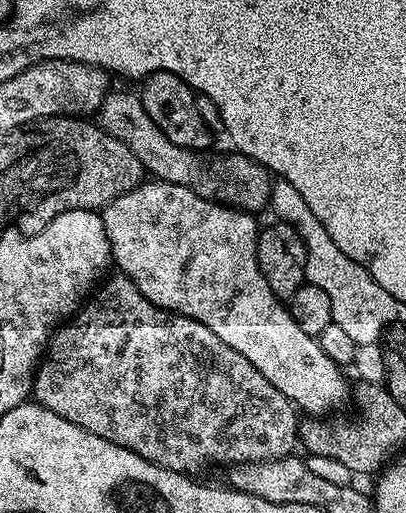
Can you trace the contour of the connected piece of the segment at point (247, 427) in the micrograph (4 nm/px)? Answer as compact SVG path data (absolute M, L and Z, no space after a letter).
M122 275L114 276L108 276L94 290L90 300L70 320L60 325L55 330L55 334L51 336L47 343L45 356L40 360L35 371L34 400L49 411L61 415L61 419L69 419L69 423L77 423L77 427L85 427L85 431L93 435L101 435L101 439L109 439L141 455L147 461L152 461L154 465L160 465L162 469L172 469L178 473L195 475L198 469L203 469L206 465L246 467L257 465L260 461L279 461L283 457L292 456L294 449L291 448L297 445L300 418L291 400L281 395L281 391L277 391L277 387L273 387L273 383L269 383L269 379L265 379L265 375L261 375L261 371L257 371L257 367L253 367L253 363L249 363L245 355L233 351L229 343L221 343L221 339L217 339L217 335L209 331L209 327L180 313L173 313L170 309L162 309L149 303L149 299L145 299L145 295L139 293L139 288L130 279Z

